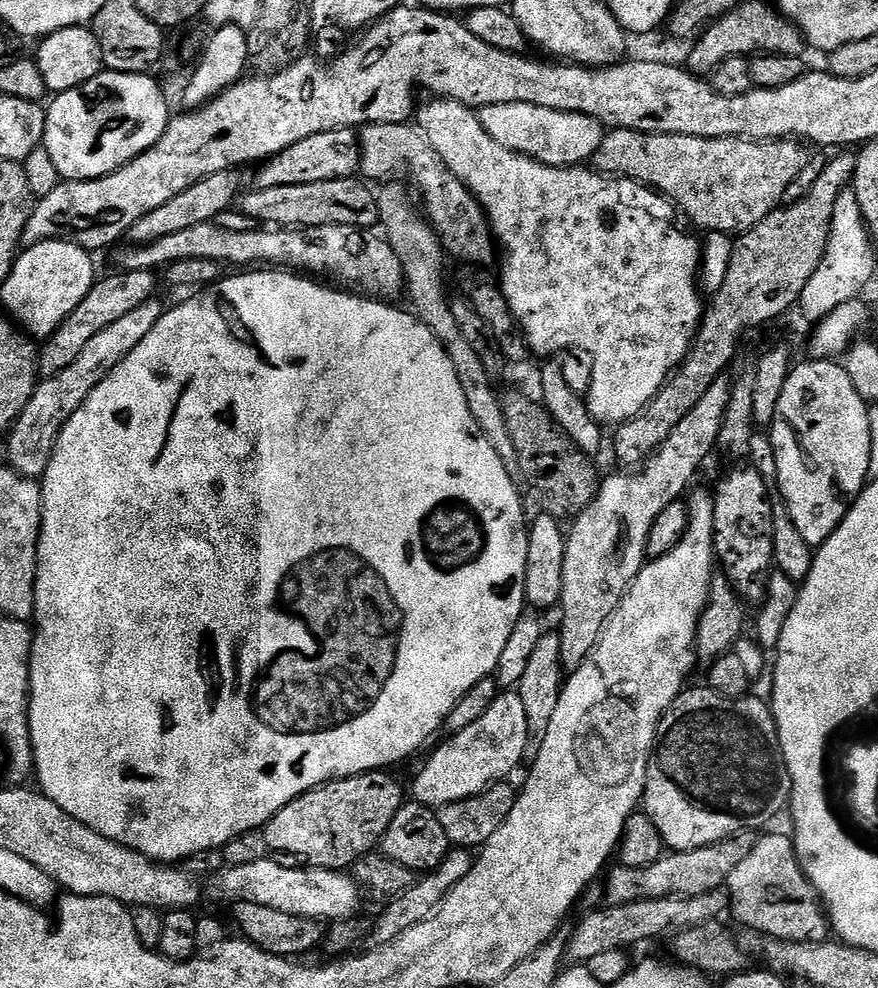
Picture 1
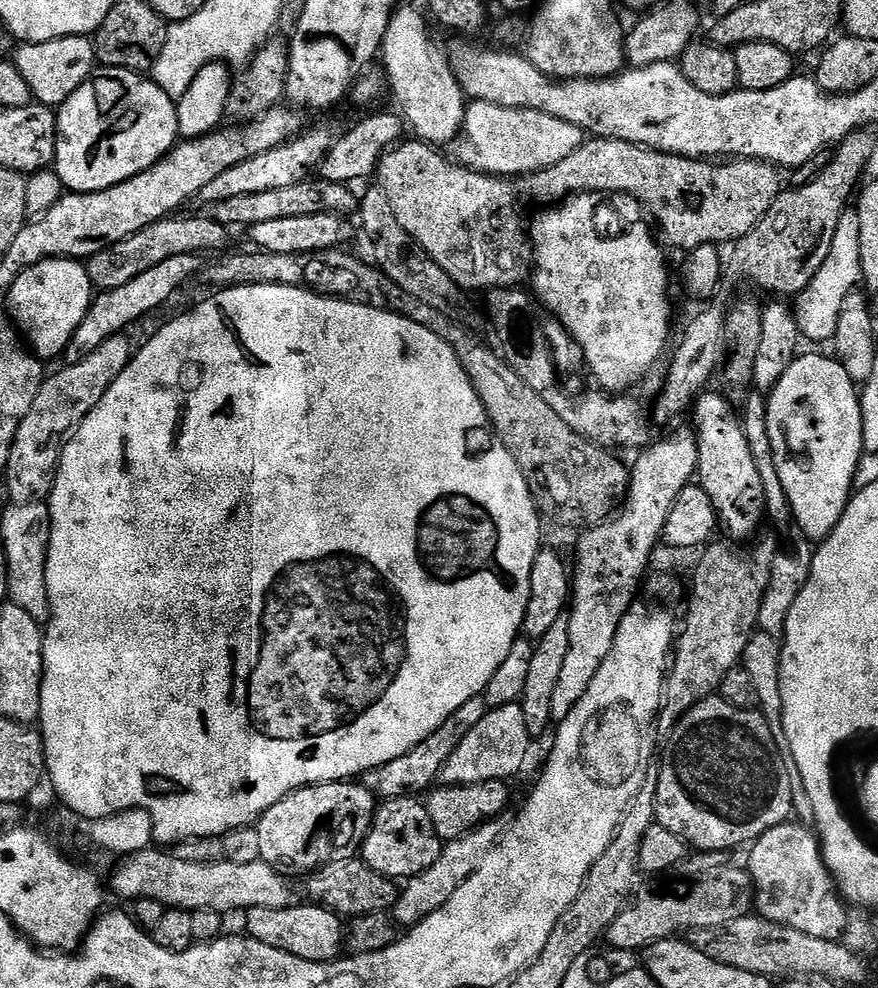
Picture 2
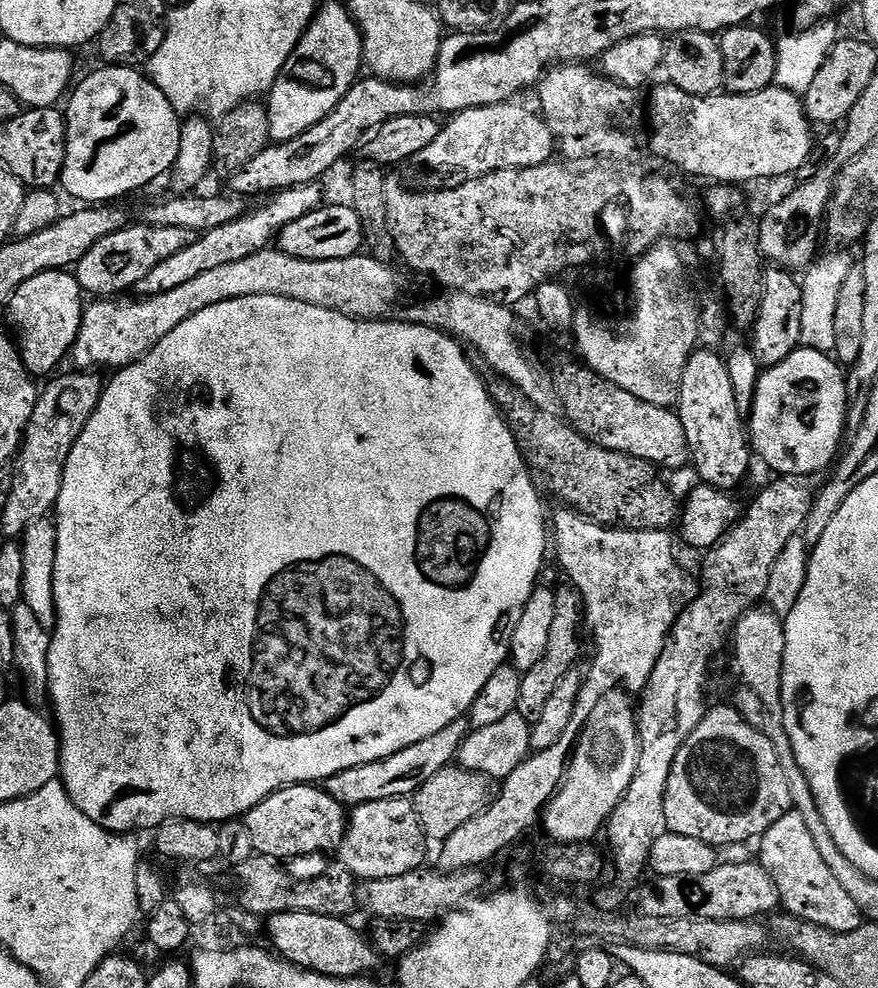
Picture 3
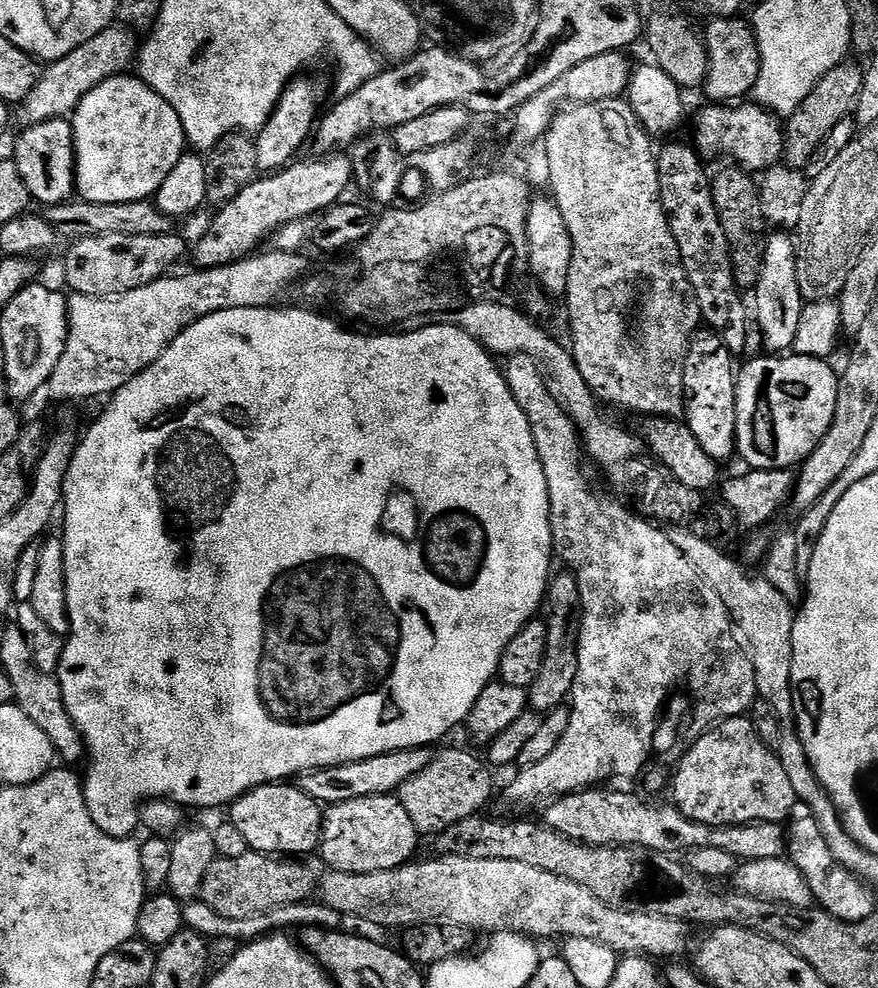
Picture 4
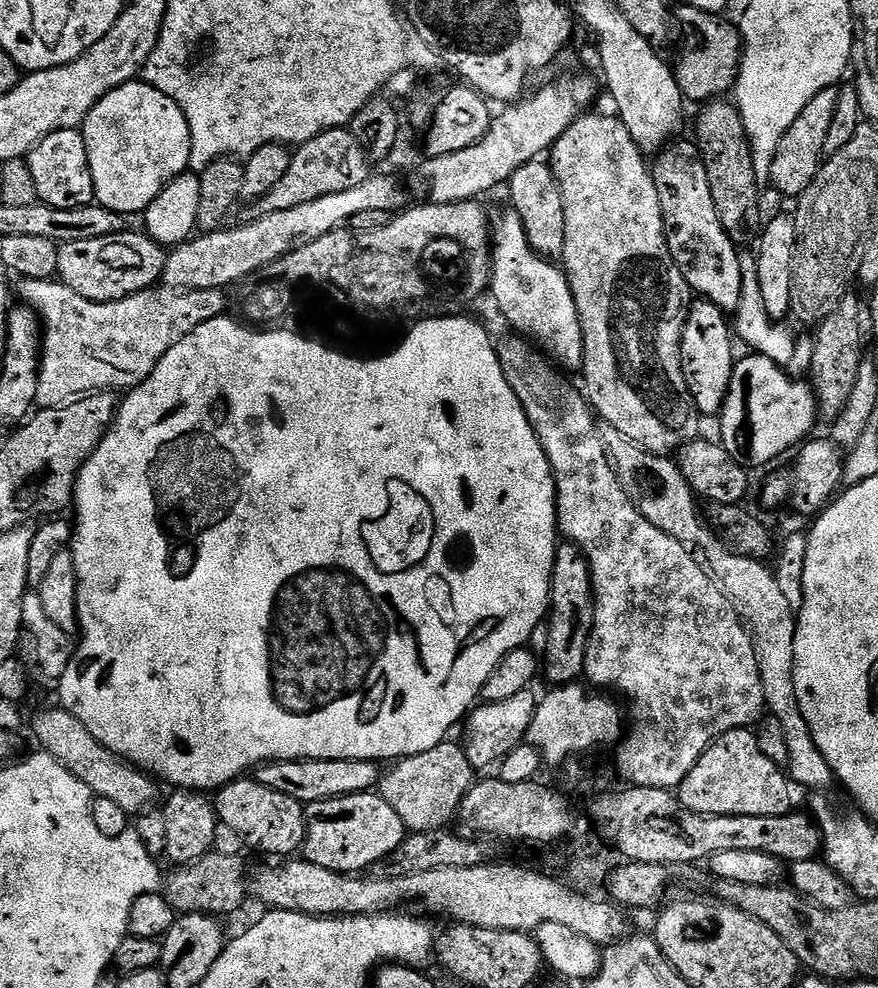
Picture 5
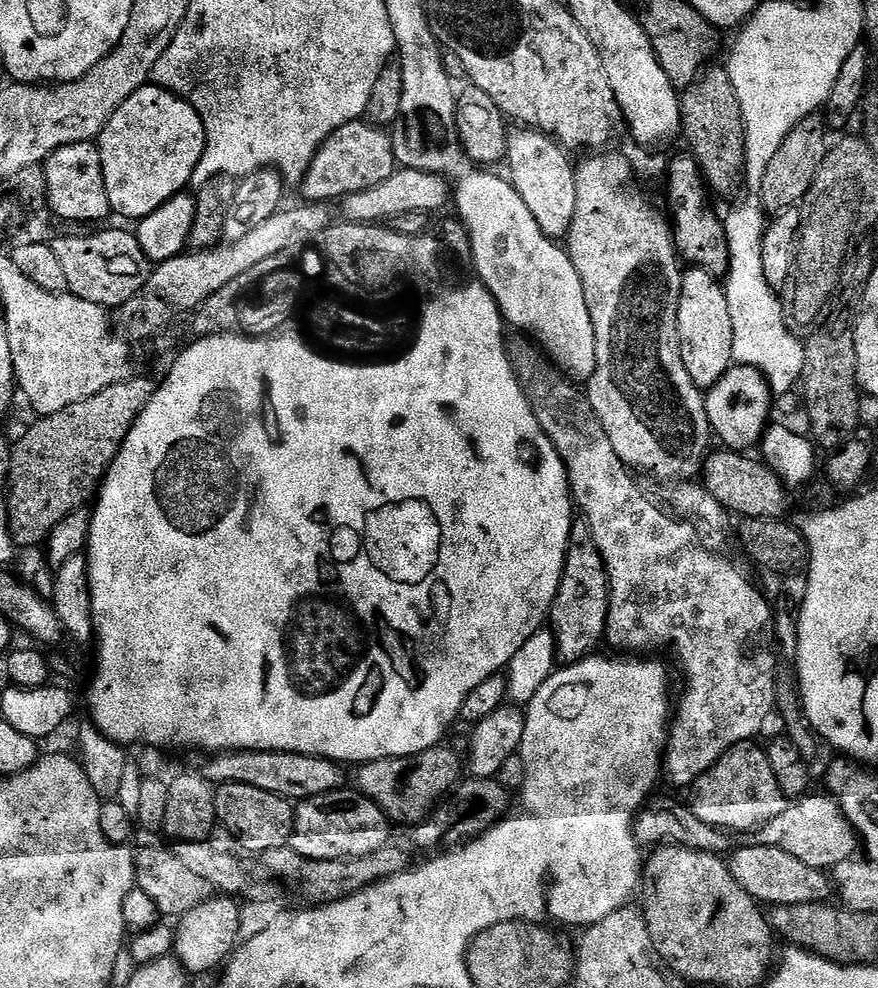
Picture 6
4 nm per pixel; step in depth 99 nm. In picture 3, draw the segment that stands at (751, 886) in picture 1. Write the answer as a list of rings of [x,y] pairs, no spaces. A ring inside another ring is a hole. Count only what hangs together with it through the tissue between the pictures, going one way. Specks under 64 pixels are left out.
[[[795,810],[782,814],[782,818],[759,837],[759,844],[758,862],[766,874],[770,874],[780,895],[780,908],[787,915],[835,932],[860,928],[862,917],[858,906],[854,906],[850,894],[846,894],[846,889],[834,879],[834,874],[830,874],[830,866],[826,866],[822,854],[818,854],[818,845],[814,843],[806,822],[802,822],[802,814]]]

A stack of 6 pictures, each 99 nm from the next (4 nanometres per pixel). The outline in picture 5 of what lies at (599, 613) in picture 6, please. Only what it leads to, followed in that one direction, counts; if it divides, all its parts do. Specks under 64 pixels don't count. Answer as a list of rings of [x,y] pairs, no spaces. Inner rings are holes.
[[[561,543],[554,558],[552,595],[546,617],[548,645],[542,649],[542,672],[545,677],[548,675],[549,685],[574,684],[584,676],[586,650],[592,639],[595,605],[592,567],[586,554],[577,544]]]

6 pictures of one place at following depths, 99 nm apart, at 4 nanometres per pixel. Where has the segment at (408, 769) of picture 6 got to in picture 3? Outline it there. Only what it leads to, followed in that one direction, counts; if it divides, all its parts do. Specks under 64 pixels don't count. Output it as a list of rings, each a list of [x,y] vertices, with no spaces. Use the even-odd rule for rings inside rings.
[[[449,766],[438,770],[438,774],[430,778],[430,782],[426,782],[416,791],[414,803],[420,824],[424,827],[425,837],[429,841],[442,842],[450,838],[450,834],[454,834],[458,826],[482,814],[482,810],[486,810],[486,806],[492,803],[493,799],[493,777],[483,776],[480,772],[466,770],[459,766]]]

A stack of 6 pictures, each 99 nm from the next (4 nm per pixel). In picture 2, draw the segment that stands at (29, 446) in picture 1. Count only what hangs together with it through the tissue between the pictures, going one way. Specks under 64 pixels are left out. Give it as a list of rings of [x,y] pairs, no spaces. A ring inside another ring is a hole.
[[[124,334],[106,338],[106,342],[102,342],[102,346],[98,346],[98,350],[94,350],[94,354],[90,354],[90,358],[82,358],[82,362],[77,364],[64,364],[53,376],[51,373],[45,379],[44,385],[38,390],[38,398],[34,398],[34,406],[30,406],[30,414],[26,414],[26,418],[22,418],[22,426],[18,426],[18,434],[14,438],[10,450],[6,483],[11,503],[39,504],[47,501],[48,497],[52,495],[56,471],[60,465],[60,453],[66,443],[66,438],[80,427],[80,423],[91,414],[94,406],[98,406],[98,402],[102,402],[102,398],[106,394],[106,390],[110,390],[114,378],[118,378],[118,374],[122,374],[122,370],[126,370],[126,366],[132,360],[134,344],[132,348],[128,338]]]

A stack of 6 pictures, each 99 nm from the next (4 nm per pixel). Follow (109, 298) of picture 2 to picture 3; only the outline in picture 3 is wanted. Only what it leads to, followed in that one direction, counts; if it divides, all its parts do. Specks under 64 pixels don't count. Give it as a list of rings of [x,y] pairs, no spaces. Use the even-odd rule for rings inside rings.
[[[314,183],[279,189],[261,203],[265,203],[261,208],[253,207],[237,220],[226,222],[226,226],[218,226],[218,230],[199,233],[186,250],[178,250],[178,254],[173,254],[171,258],[166,258],[166,262],[154,266],[154,270],[150,270],[150,274],[146,274],[146,278],[136,284],[135,295],[140,298],[157,296],[159,292],[174,290],[185,282],[191,282],[192,279],[198,278],[198,274],[206,274],[206,270],[226,266],[226,262],[242,262],[242,258],[250,258],[250,254],[265,251],[271,245],[268,243],[271,240],[273,243],[281,229],[321,207],[320,187],[319,183]]]

